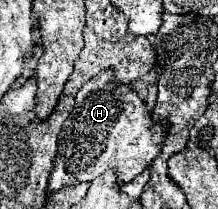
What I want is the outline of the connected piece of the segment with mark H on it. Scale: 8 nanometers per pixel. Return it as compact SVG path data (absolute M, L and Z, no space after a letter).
M104 70L76 94L74 110L58 136L58 154L48 192L56 192L66 184L90 182L108 168L116 170L118 184L122 186L154 162L164 138L166 122L154 120L146 102L130 86L114 80L112 70Z

